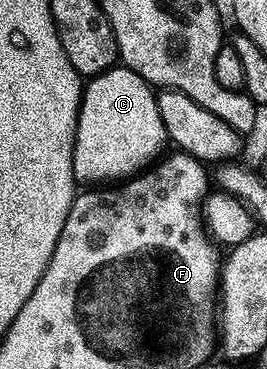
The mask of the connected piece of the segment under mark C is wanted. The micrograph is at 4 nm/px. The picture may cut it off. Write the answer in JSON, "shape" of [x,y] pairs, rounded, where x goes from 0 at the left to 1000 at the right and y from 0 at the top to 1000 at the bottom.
{"shape":[[[472,179],[412,184],[322,220],[273,407],[285,491],[315,488],[326,504],[382,501],[382,488],[457,493],[539,463],[614,409],[625,355],[588,298],[584,257],[569,230]]]}

